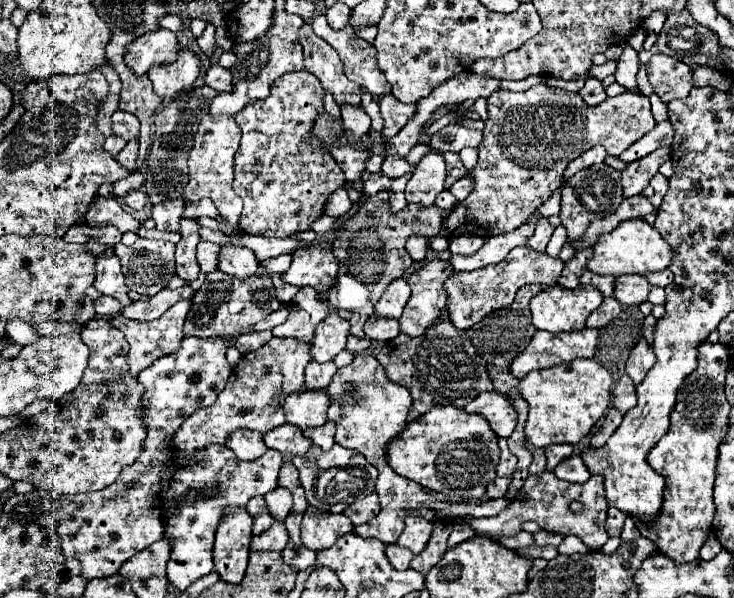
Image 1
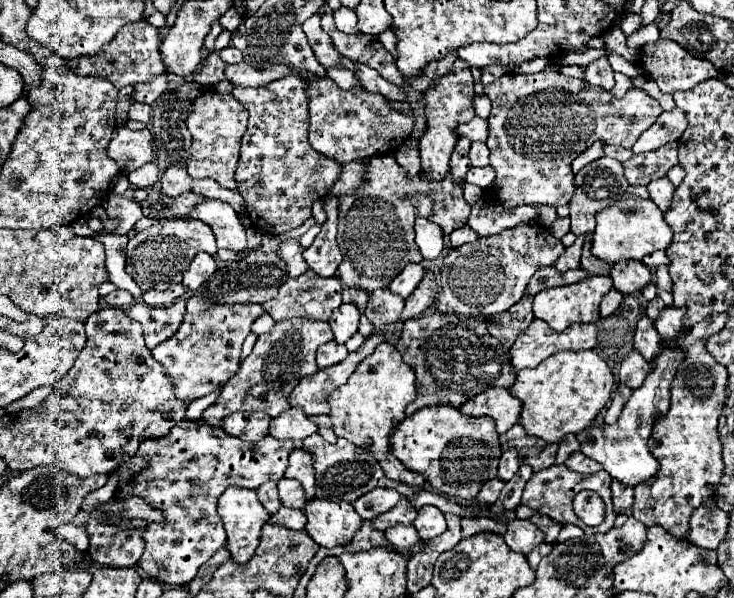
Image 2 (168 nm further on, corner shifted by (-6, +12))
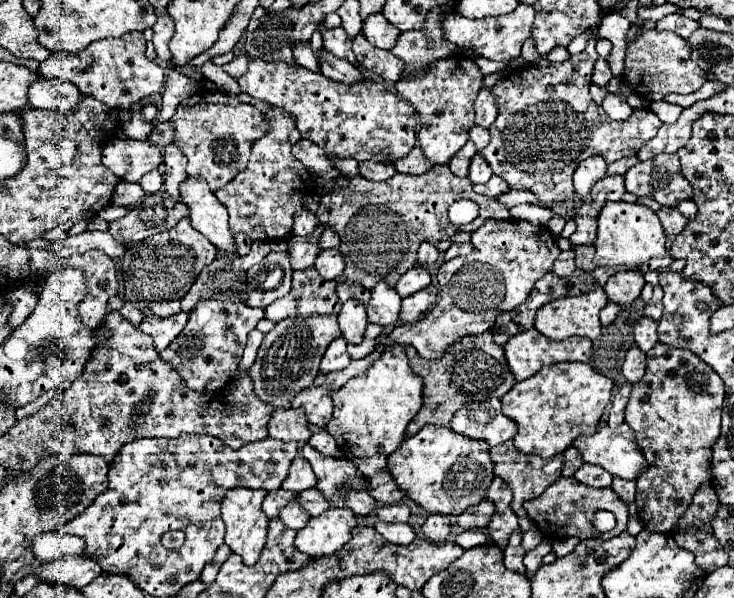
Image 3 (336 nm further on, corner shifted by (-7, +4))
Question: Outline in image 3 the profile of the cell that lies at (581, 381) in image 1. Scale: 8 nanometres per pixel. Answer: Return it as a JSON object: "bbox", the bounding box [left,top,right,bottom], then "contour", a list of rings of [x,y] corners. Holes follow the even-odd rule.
{"bbox":[502,362,614,458],"contour":[[[558,362],[544,366],[532,378],[516,382],[502,398],[502,414],[518,424],[514,444],[524,454],[552,458],[564,452],[578,436],[590,436],[612,398],[614,382],[584,362]]]}

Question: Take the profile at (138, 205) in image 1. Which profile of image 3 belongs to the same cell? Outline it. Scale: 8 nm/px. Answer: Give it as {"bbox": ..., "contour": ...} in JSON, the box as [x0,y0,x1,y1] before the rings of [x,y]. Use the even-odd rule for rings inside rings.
{"bbox":[98,206,130,222],"contour":[[[108,206],[108,208],[102,208],[102,210],[98,212],[98,216],[100,216],[100,218],[104,218],[106,222],[112,222],[112,220],[118,220],[118,218],[126,216],[128,212],[130,212],[128,208],[120,208],[120,206]]]}

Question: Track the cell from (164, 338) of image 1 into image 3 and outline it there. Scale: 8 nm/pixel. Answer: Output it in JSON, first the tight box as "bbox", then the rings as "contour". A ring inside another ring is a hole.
{"bbox":[138,312,188,350],"contour":[[[180,312],[180,314],[170,316],[170,318],[156,318],[156,316],[146,314],[146,318],[140,322],[138,328],[144,334],[154,338],[154,344],[156,344],[158,350],[164,350],[182,332],[186,322],[188,322],[188,314],[186,312]]]}

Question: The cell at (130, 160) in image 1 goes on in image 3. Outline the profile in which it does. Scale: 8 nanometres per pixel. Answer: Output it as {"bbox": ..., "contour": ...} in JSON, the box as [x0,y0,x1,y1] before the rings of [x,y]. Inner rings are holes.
{"bbox":[102,138,160,182],"contour":[[[114,138],[102,150],[102,164],[126,182],[138,182],[146,172],[158,168],[160,162],[160,148],[152,142]]]}

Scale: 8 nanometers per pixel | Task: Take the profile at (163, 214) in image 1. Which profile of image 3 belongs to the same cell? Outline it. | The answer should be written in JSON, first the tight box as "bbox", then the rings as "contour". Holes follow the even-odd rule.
{"bbox":[164,144,186,200],"contour":[[[168,144],[164,148],[164,164],[166,164],[166,172],[164,172],[164,186],[166,192],[180,200],[180,184],[186,180],[186,160],[184,154],[180,152],[180,148],[176,148],[174,144]]]}

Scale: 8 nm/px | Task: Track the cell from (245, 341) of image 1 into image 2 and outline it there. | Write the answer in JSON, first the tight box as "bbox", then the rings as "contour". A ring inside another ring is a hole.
{"bbox":[253,314,275,334],"contour":[[[263,314],[253,322],[253,332],[255,334],[267,334],[273,330],[273,326],[275,326],[275,320],[271,320],[269,314]]]}

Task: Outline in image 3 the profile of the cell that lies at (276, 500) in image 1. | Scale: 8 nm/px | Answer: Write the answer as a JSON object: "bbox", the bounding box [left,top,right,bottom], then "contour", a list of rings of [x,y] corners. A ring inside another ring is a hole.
{"bbox":[296,488,330,516],"contour":[[[310,488],[310,490],[304,490],[296,496],[298,504],[310,514],[310,516],[320,516],[322,512],[326,512],[330,508],[330,504],[324,500],[322,492],[316,490],[316,488]]]}

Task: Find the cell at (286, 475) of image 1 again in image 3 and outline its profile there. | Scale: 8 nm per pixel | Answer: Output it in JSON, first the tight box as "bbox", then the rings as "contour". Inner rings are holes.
{"bbox":[282,458,316,492],"contour":[[[294,458],[288,478],[282,484],[284,490],[292,490],[292,492],[302,492],[308,488],[316,488],[316,476],[312,472],[312,466],[308,464],[308,460],[304,458]]]}

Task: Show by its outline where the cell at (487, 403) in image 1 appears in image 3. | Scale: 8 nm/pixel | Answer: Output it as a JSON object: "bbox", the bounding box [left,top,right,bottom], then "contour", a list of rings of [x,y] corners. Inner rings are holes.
{"bbox":[450,398,516,446],"contour":[[[498,398],[464,404],[452,418],[450,428],[464,436],[486,440],[490,446],[508,442],[516,434],[516,422],[502,414]]]}

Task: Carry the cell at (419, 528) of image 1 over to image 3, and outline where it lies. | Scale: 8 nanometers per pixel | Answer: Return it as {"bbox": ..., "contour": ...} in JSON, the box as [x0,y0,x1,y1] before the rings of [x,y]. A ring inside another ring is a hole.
{"bbox":[422,514,450,542],"contour":[[[430,514],[422,526],[426,540],[430,542],[444,542],[450,536],[450,520],[444,514]]]}

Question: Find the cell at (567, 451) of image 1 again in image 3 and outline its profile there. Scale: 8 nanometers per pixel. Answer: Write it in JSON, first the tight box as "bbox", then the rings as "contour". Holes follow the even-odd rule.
{"bbox":[562,446,582,476],"contour":[[[568,446],[564,452],[564,466],[562,466],[562,476],[574,476],[574,472],[582,466],[582,456],[574,446]]]}

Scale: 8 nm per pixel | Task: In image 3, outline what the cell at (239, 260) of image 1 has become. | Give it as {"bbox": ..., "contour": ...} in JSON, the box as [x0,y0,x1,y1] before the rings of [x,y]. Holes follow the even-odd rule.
{"bbox":[180,178,236,254],"contour":[[[186,178],[184,184],[180,186],[180,194],[182,194],[182,202],[188,204],[190,208],[190,222],[192,226],[202,232],[218,250],[222,252],[228,252],[228,254],[236,254],[236,240],[234,240],[234,234],[230,230],[230,224],[228,224],[228,212],[224,208],[224,204],[220,204],[214,196],[214,192],[208,188],[208,184],[204,184],[204,180],[200,178]]]}

